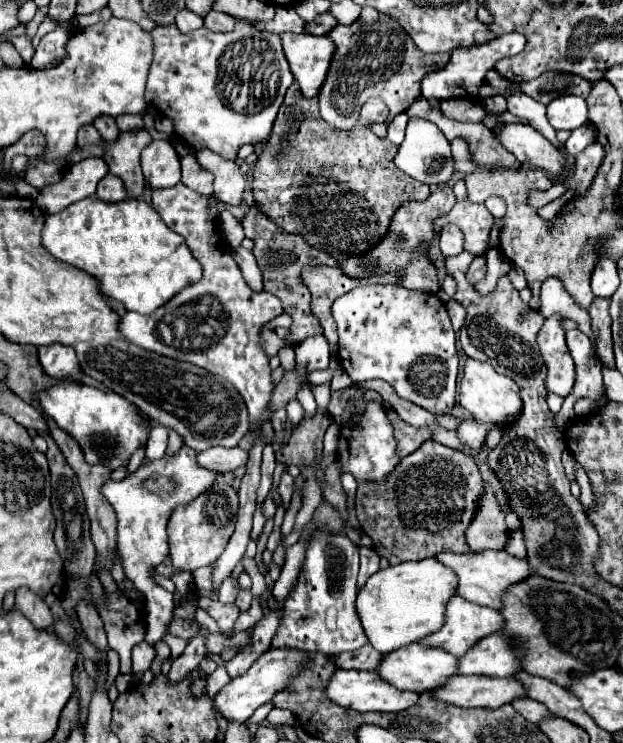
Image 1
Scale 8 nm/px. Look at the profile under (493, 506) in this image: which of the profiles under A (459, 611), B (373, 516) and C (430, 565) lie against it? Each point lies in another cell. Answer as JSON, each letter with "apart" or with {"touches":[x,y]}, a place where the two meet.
{"A":"apart","B":{"touches":[471,520]},"C":"apart"}

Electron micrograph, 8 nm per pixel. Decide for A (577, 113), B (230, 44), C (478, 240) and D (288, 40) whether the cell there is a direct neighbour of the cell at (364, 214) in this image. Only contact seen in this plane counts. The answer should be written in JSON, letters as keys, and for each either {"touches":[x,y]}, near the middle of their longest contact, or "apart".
{"A":"apart","B":{"touches":[273,121]},"C":"apart","D":{"touches":[306,96]}}

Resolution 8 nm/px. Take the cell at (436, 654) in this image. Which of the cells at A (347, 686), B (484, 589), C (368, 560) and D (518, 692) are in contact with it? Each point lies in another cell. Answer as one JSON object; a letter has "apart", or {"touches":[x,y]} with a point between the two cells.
{"A":{"touches":[393,685]},"B":"apart","C":"apart","D":{"touches":[445,684]}}

